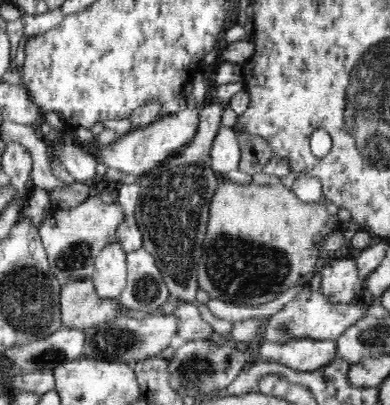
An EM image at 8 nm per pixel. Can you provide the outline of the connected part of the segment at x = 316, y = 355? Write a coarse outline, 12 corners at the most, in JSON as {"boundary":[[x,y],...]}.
{"boundary":[[263,340],[260,357],[295,371],[315,371],[336,355],[336,342]]}

